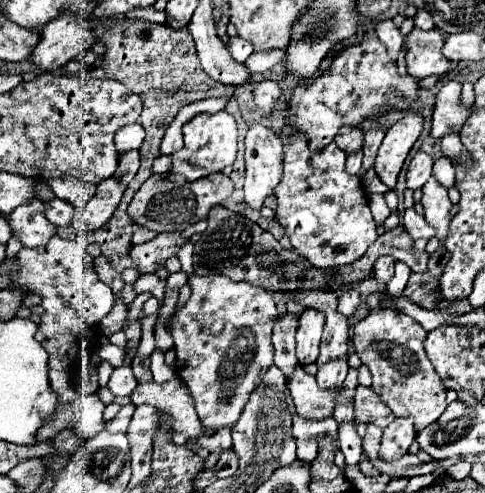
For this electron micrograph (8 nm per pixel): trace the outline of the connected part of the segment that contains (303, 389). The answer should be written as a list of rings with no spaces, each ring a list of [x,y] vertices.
[[[295,367],[295,371],[287,377],[287,385],[301,417],[325,419],[333,415],[339,393],[325,393],[325,389],[319,389],[315,377],[305,373],[303,367]]]

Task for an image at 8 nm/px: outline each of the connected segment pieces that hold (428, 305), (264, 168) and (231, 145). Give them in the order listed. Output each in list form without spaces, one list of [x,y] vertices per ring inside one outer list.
[[[439,245],[437,251],[431,255],[431,269],[417,275],[413,273],[403,295],[407,299],[411,299],[413,303],[417,303],[423,309],[441,309],[441,293],[439,293],[439,279],[443,275],[445,263],[451,259],[451,253],[447,251],[445,245]]]
[[[251,125],[245,137],[245,203],[257,211],[263,209],[263,201],[273,195],[273,189],[281,181],[283,143],[267,127]]]
[[[219,111],[215,115],[211,113],[195,115],[189,123],[183,125],[183,137],[185,137],[185,147],[171,155],[173,173],[185,175],[189,181],[197,181],[211,173],[223,171],[227,165],[233,165],[237,155],[237,125],[227,111]]]

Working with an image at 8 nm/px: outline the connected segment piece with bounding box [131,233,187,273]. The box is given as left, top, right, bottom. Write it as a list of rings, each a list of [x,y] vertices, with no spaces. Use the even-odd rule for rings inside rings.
[[[159,233],[153,241],[133,247],[133,261],[141,273],[153,273],[157,263],[165,263],[171,255],[175,255],[187,239],[181,233]]]

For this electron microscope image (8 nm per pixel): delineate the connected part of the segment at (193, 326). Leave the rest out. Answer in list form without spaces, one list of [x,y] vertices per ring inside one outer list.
[[[191,275],[189,285],[191,297],[167,321],[175,339],[175,373],[185,381],[205,427],[215,431],[225,425],[235,427],[261,373],[273,365],[271,329],[279,313],[269,291],[235,283],[225,275]]]

